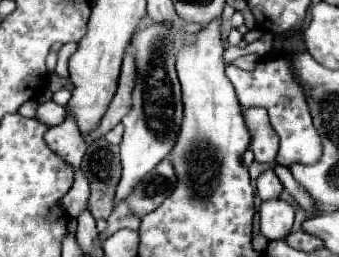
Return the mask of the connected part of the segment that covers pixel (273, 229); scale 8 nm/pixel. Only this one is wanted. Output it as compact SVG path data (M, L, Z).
M281 198L265 200L259 208L261 214L261 234L265 234L269 240L273 238L285 238L291 232L295 208Z

